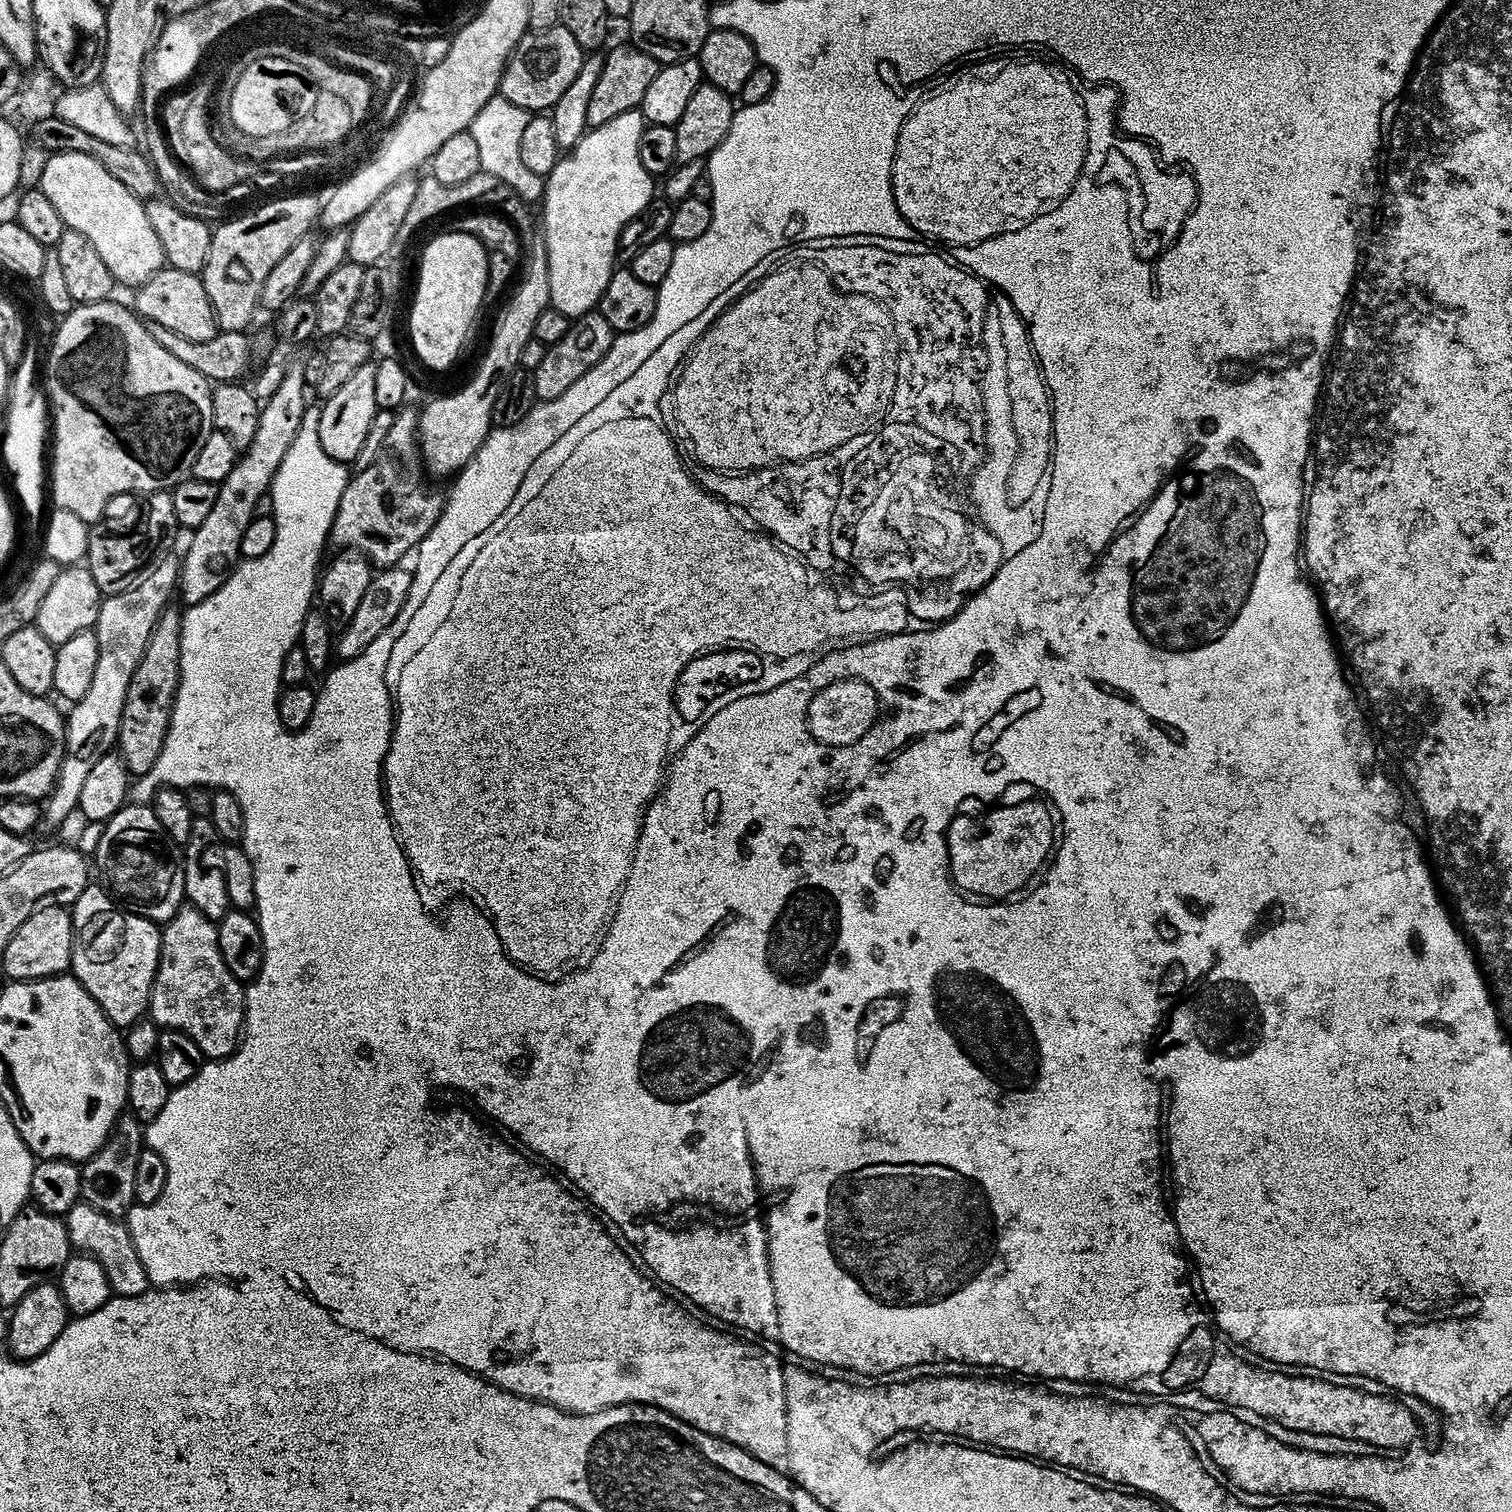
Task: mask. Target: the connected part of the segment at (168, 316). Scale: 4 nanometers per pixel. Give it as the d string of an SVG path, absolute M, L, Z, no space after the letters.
M165 266L145 284L139 285L135 292L136 297L130 300L131 307L148 324L165 324L174 330L174 334L190 338L190 342L206 342L216 336L216 311L210 302L210 294L206 294L203 279L197 273Z

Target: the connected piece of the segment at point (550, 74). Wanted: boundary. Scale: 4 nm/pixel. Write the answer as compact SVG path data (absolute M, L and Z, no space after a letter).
M561 24L552 28L527 31L516 43L515 50L508 55L504 64L504 73L500 75L499 95L514 106L522 106L529 114L540 114L550 110L562 98L562 93L569 88L582 70L586 52L578 46L578 41Z

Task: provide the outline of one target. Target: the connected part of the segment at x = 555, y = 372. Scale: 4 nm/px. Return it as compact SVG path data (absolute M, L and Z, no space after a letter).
M599 310L575 317L569 323L566 334L558 338L558 342L545 347L542 362L538 362L538 366L530 374L537 401L553 400L558 398L558 394L566 394L566 390L570 390L570 386L574 386L574 382L578 382L578 378L586 374L586 370L602 362L602 358L610 350L613 339L614 333L610 322L602 318Z

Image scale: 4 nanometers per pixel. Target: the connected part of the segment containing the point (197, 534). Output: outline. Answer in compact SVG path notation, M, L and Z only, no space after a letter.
M289 363L284 370L282 383L268 400L263 401L258 418L258 430L254 430L254 438L243 449L237 459L234 470L221 482L218 498L214 498L214 506L210 514L191 533L192 541L188 544L184 556L180 560L180 579L178 596L184 599L185 605L197 604L214 590L218 590L226 582L241 559L240 543L246 526L256 516L258 498L269 491L272 479L276 477L278 466L282 466L282 458L286 458L286 450L290 442L294 442L294 434L298 434L300 423L304 417L306 401L304 401L304 365Z

